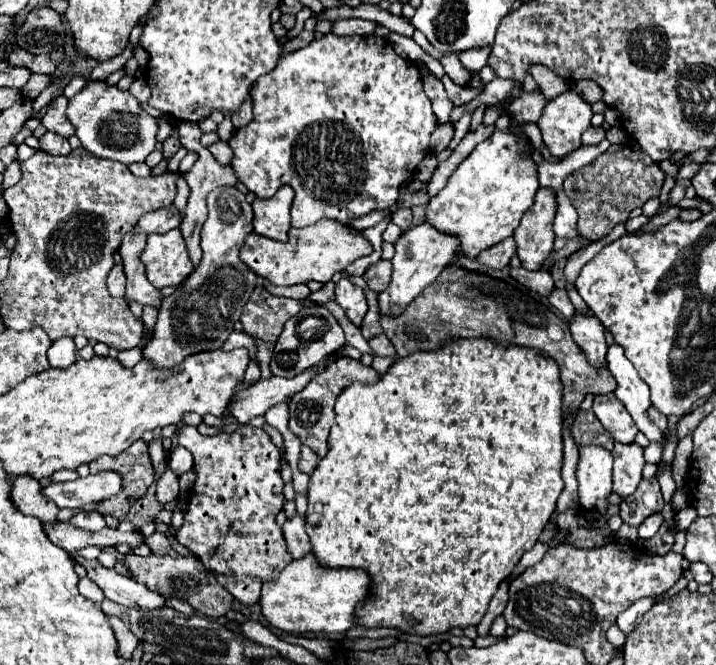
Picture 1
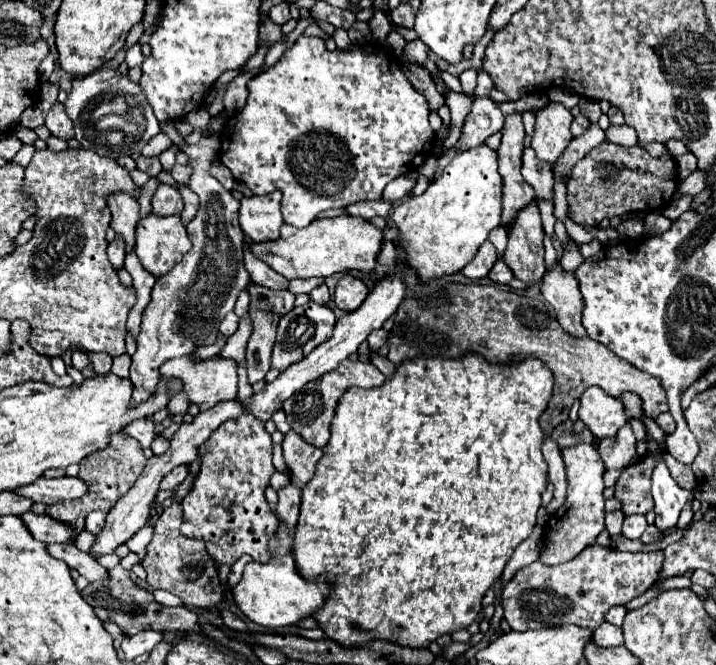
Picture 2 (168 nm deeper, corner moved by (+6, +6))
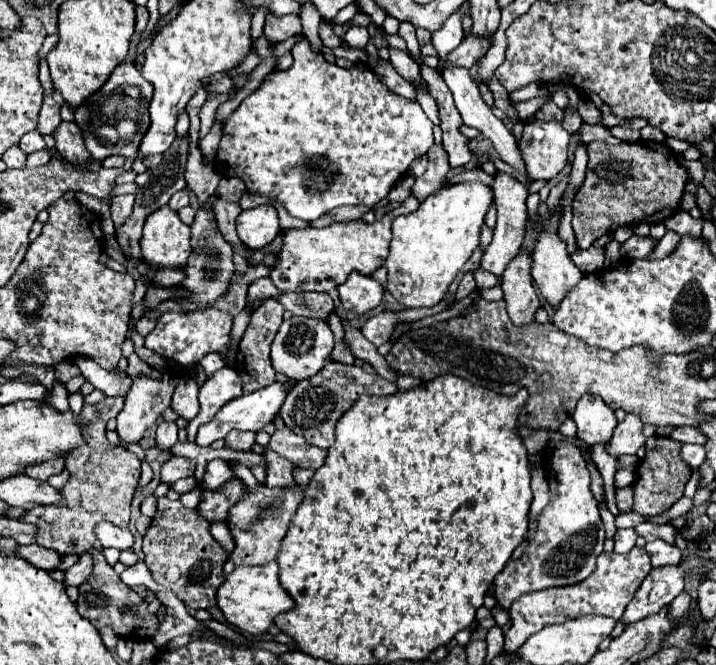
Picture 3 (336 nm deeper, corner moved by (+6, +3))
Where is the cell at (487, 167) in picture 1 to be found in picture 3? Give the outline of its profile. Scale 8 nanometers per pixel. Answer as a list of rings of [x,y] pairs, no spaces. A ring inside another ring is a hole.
[[[462,182],[438,190],[414,214],[394,218],[390,256],[384,264],[388,268],[386,290],[406,308],[430,308],[442,302],[448,286],[480,244],[480,226],[490,204],[492,190],[488,186]]]

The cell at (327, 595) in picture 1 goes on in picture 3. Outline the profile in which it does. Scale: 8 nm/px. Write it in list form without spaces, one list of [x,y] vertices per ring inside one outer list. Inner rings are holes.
[[[268,562],[264,566],[240,566],[232,574],[226,576],[224,584],[218,588],[218,608],[222,610],[228,624],[240,628],[248,634],[264,634],[272,620],[286,612],[286,608],[292,608],[292,598],[286,594],[286,590],[278,582],[278,564]]]

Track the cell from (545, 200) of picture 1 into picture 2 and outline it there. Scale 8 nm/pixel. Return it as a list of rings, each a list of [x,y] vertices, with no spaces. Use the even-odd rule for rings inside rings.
[[[534,199],[522,211],[516,213],[508,227],[508,247],[504,253],[506,265],[512,269],[514,277],[524,283],[536,283],[544,277],[544,229],[540,219],[538,201]]]

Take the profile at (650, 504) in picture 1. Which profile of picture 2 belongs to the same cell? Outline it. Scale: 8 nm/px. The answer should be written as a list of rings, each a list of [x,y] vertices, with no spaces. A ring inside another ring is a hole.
[[[644,455],[638,463],[626,467],[616,483],[616,499],[622,503],[622,513],[646,515],[654,507],[654,499],[650,495],[650,475],[654,469],[654,461]]]

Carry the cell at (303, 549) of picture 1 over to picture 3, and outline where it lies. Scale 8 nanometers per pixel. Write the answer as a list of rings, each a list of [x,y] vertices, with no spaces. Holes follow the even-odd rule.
[[[264,446],[262,452],[264,460],[266,460],[266,486],[274,488],[274,486],[294,486],[294,478],[292,478],[292,470],[294,466],[282,458],[280,454],[276,454],[270,446]]]

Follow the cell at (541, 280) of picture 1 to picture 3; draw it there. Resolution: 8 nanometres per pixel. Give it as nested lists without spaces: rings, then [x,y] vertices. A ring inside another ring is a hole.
[[[482,268],[474,270],[474,278],[476,278],[476,286],[478,286],[480,290],[482,290],[482,288],[492,288],[492,286],[496,286],[496,284],[500,282],[500,278],[494,278],[494,274],[490,274],[490,272],[482,270]]]

